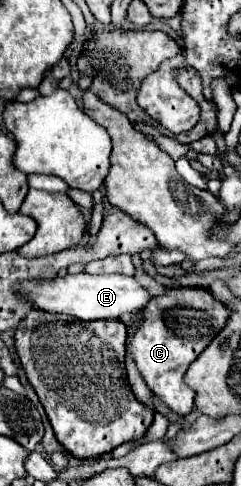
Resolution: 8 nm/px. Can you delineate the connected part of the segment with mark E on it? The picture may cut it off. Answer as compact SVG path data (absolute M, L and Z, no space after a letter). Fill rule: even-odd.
M66 275L66 277L54 277L44 279L40 283L22 283L18 287L34 307L44 309L48 313L66 313L70 317L82 319L82 321L96 321L96 319L120 319L124 313L138 313L142 311L148 301L152 299L150 291L142 287L136 277L130 275Z

